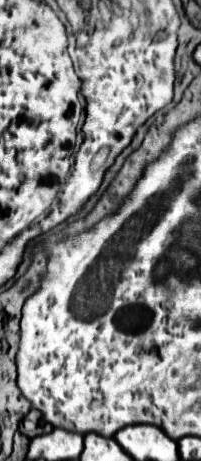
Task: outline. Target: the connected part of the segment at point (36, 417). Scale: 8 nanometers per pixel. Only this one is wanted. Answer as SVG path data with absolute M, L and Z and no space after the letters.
M31 410L31 412L25 416L25 420L21 422L19 430L21 430L21 434L25 434L27 438L35 438L35 436L41 436L41 434L51 432L53 426L43 418L41 412Z

